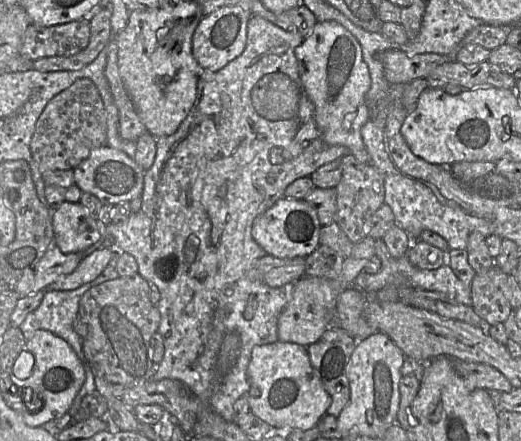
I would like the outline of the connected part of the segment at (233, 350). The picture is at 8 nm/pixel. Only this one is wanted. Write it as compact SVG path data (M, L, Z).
M251 16L248 24L247 24L247 42L246 42L246 47L243 51L243 53L234 59L233 61L229 62L226 66L221 68L220 70L216 72L211 72L208 70L203 69L199 79L198 79L198 84L197 84L197 92L196 92L196 97L194 100L193 105L191 106L187 116L185 119L182 121L180 124L178 130L168 136L162 136L156 138L156 145L157 145L157 151L156 151L156 157L154 160L153 165L144 172L144 185L143 185L143 192L141 194L142 202L141 202L141 208L137 213L131 214L129 219L123 224L123 225L114 225L114 224L108 224L102 228L100 225L100 234L101 234L101 239L102 239L102 248L103 247L110 247L111 245L116 245L118 246L123 252L126 252L130 255L132 255L137 263L138 266L138 273L140 276L142 276L149 284L153 284L157 287L160 293L160 300L158 301L156 307L160 313L160 323L157 329L157 332L161 335L162 340L163 340L163 345L164 345L164 355L163 359L160 361L158 369L155 371L153 375L154 380L162 380L162 379L176 379L184 383L186 386L189 387L189 389L205 404L210 406L210 408L217 413L219 416L221 416L224 420L226 421L232 421L233 420L233 407L235 402L243 395L247 394L247 392L250 389L250 383L248 380L248 365L251 360L251 352L254 346L256 345L264 345L264 344L270 344L278 341L278 318L285 306L287 305L289 301L289 297L291 295L291 286L293 284L286 284L283 287L280 288L274 288L266 285L262 280L261 280L261 274L258 269L256 269L256 262L266 255L265 251L254 241L252 237L252 227L255 222L255 220L263 214L265 211L267 211L269 208L271 208L279 199L285 197L284 193L286 188L296 179L302 178L302 177L310 177L318 168L321 166L330 163L336 159L341 159L343 156L347 155L350 153L350 151L340 145L330 145L326 143L316 125L315 118L314 118L314 106L309 97L307 96L307 93L305 91L305 88L302 84L300 73L299 73L299 68L298 68L298 61L295 56L295 49L296 47L300 46L302 42L305 39L298 33L292 32L292 31L287 31L284 30L273 23L267 21L264 18L261 18L259 16Z

